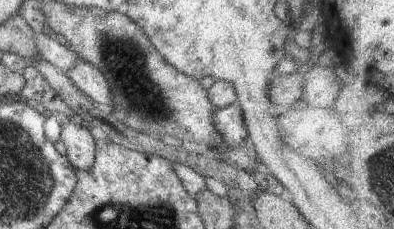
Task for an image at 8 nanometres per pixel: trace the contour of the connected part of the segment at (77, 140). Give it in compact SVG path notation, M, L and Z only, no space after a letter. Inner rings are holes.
M67 120L61 128L61 140L64 142L66 156L75 169L87 171L94 162L97 142L89 128Z

